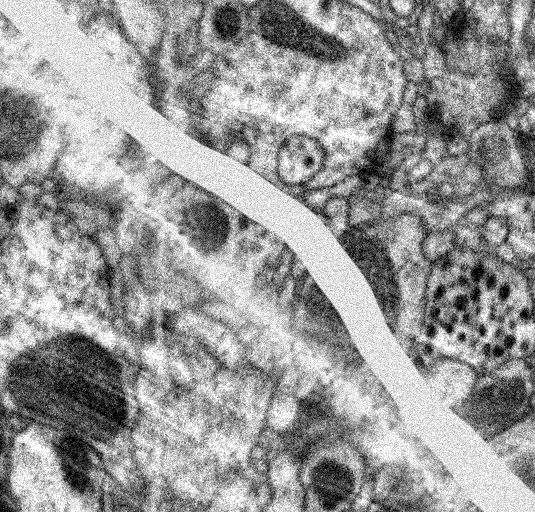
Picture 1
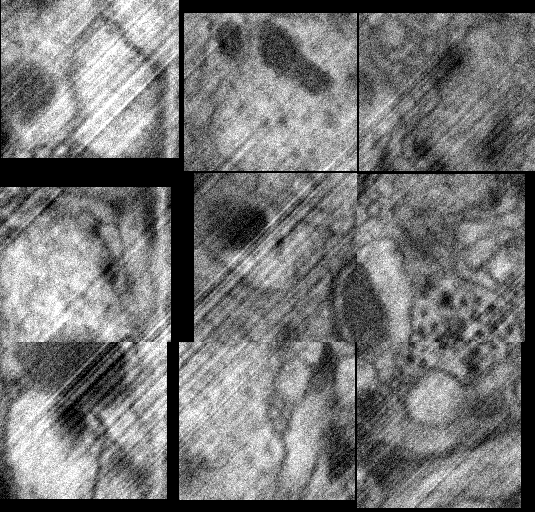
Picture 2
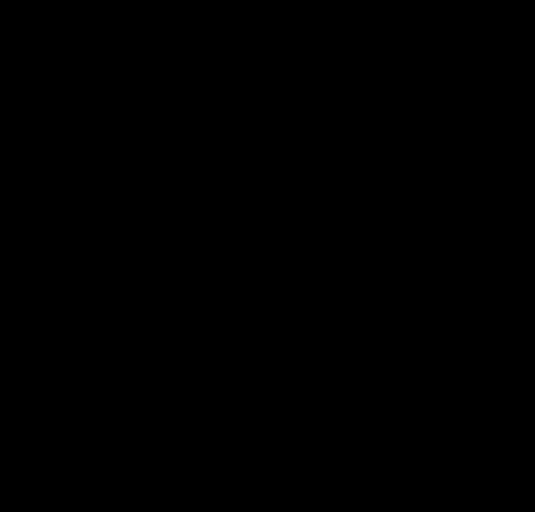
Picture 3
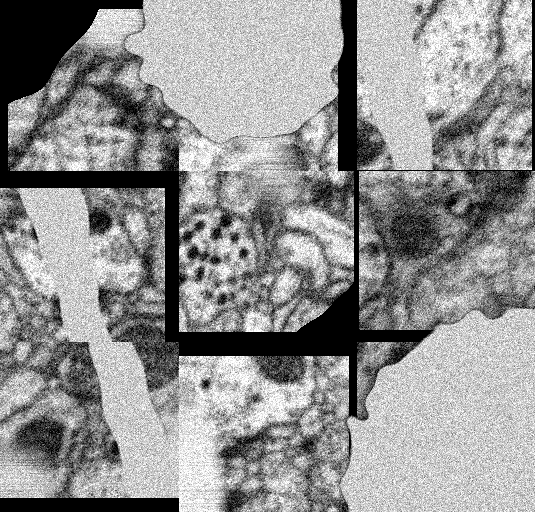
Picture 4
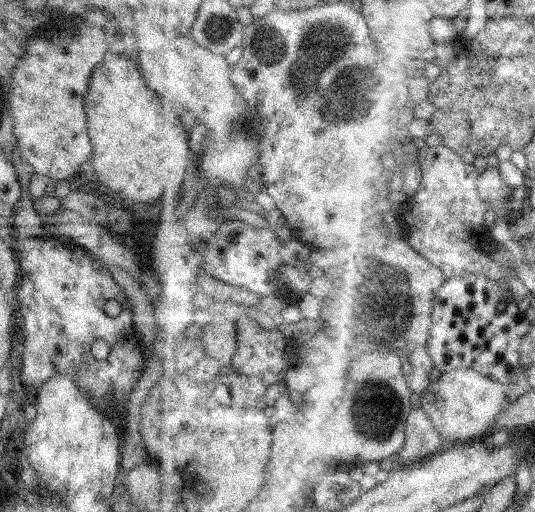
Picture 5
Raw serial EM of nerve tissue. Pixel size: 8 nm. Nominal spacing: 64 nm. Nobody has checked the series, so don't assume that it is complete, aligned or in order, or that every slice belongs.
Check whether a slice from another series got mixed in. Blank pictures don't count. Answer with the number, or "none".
none

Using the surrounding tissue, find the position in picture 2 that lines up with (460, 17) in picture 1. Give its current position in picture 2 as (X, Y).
(452, 50)

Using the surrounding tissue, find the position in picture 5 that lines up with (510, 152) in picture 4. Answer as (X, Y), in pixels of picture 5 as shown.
(243, 155)

